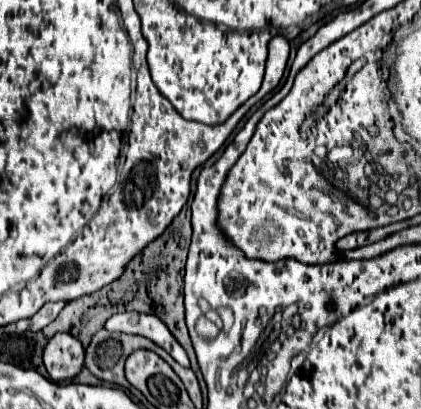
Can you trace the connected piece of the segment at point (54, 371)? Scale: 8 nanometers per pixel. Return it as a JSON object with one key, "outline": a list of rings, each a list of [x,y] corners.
{"outline":[[[56,334],[44,352],[44,366],[54,382],[76,378],[84,368],[84,346],[78,338]]]}

